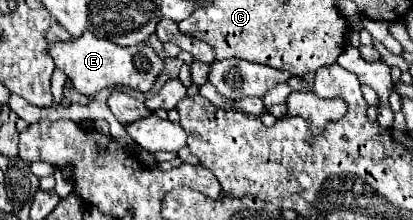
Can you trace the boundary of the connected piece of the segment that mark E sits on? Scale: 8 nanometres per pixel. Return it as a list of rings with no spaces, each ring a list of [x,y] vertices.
[[[86,32],[84,36],[74,38],[72,42],[52,44],[50,56],[54,58],[56,68],[60,68],[70,78],[74,88],[88,98],[94,98],[104,88],[110,88],[110,90],[132,88],[138,92],[148,92],[166,66],[164,58],[148,44],[122,48],[118,44],[112,44],[110,40],[92,36],[92,32]]]

